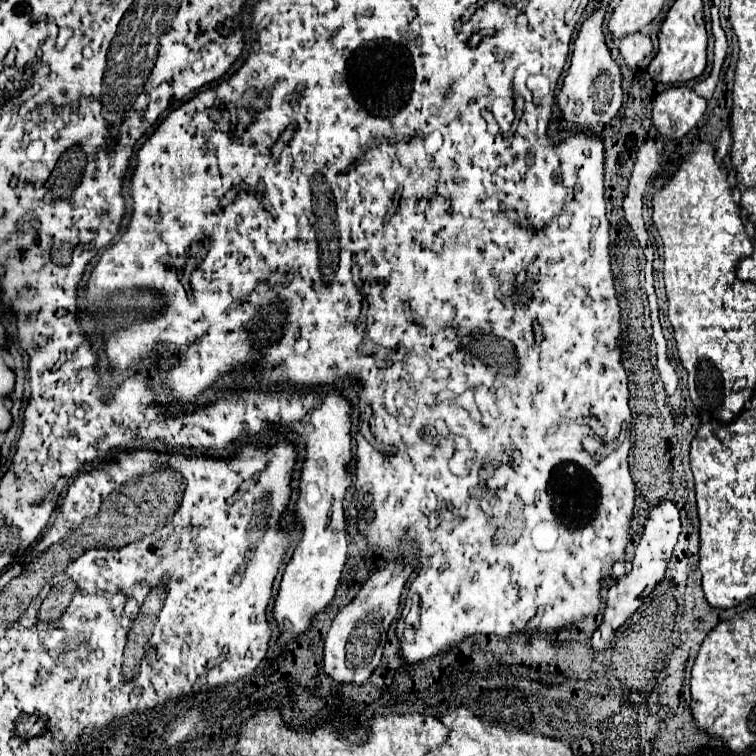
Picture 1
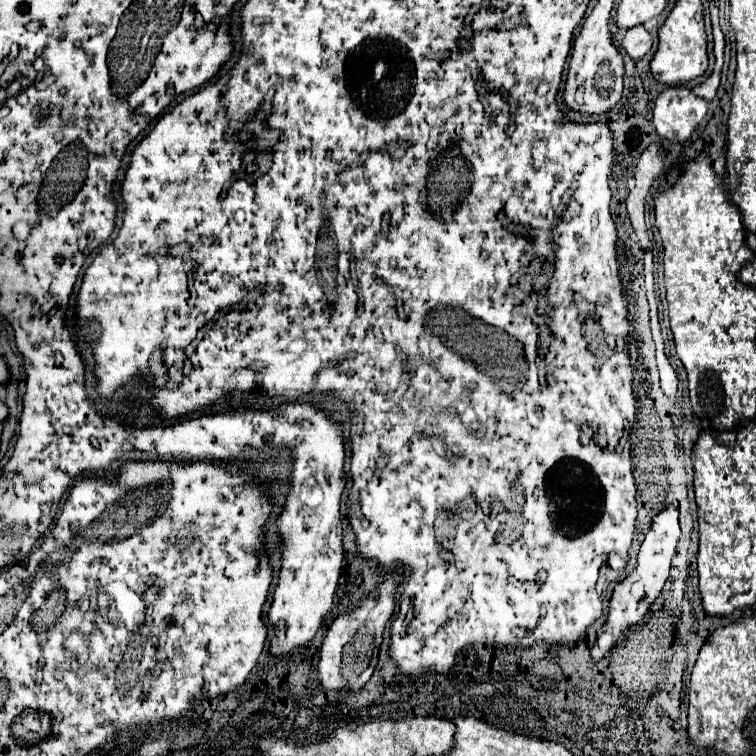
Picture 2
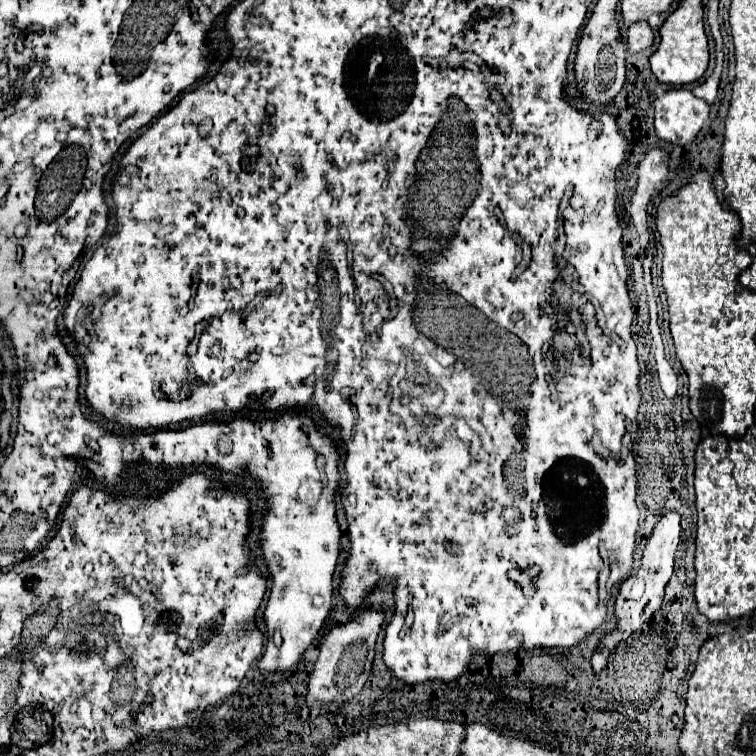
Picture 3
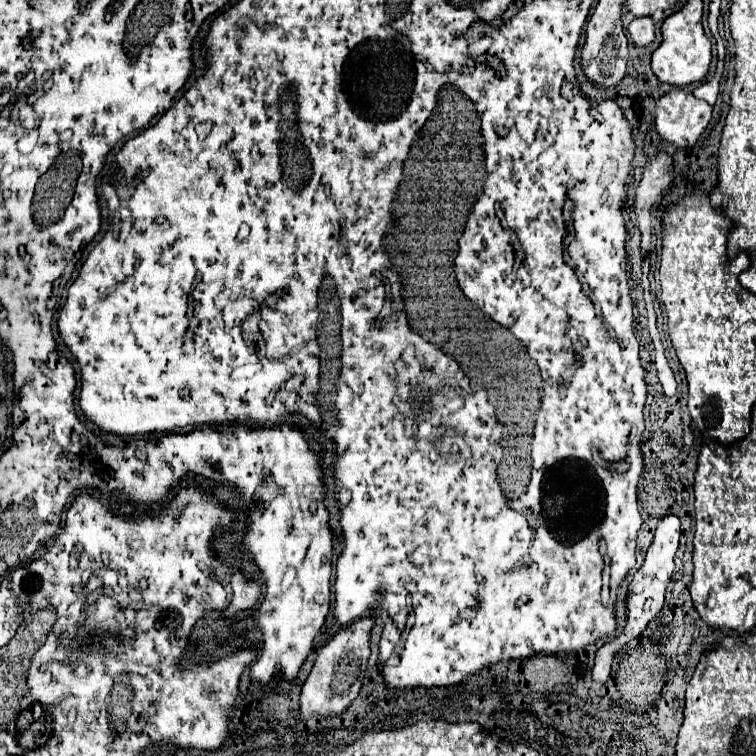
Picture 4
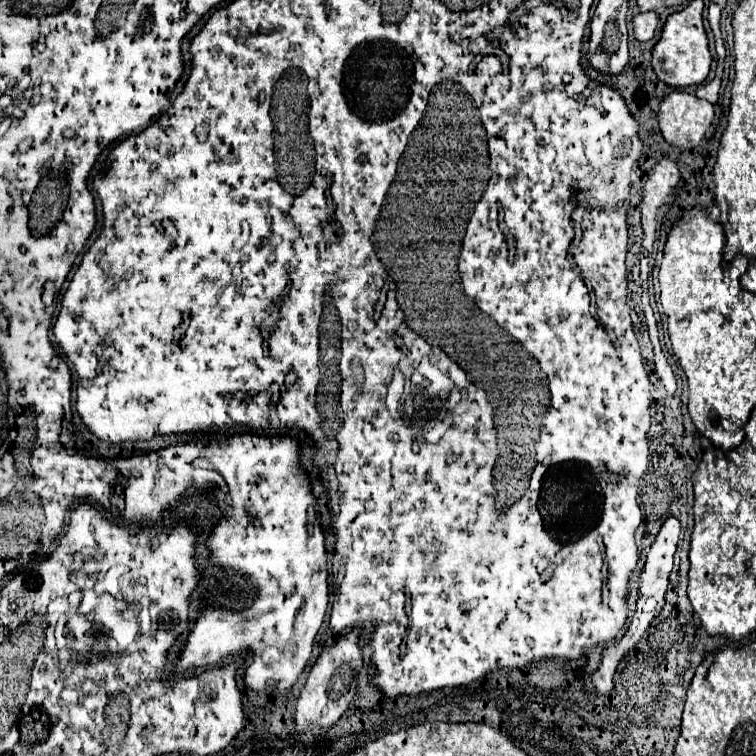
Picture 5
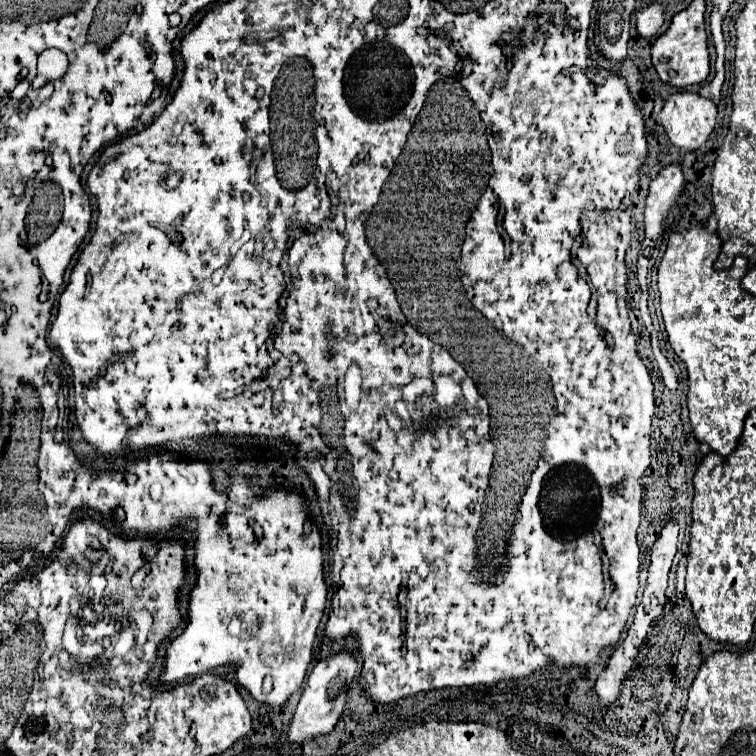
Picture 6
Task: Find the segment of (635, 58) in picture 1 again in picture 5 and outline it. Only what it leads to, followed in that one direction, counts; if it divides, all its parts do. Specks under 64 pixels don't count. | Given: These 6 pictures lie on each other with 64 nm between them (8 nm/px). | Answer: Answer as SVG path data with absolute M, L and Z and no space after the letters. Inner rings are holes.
M640 12L640 14L636 14L632 18L632 24L634 24L636 38L640 42L648 42L654 36L654 32L656 32L656 28L660 24L660 18L658 18L656 12Z

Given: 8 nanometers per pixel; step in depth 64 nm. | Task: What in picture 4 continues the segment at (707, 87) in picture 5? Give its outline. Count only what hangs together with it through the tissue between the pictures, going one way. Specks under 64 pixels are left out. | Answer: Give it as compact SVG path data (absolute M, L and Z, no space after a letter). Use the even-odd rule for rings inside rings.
M718 68L718 72L714 74L714 78L712 80L708 80L706 84L702 84L702 86L698 86L696 90L694 90L694 96L696 98L700 98L700 100L706 100L708 104L714 104L716 102L716 98L718 98L718 84L720 84L720 68Z

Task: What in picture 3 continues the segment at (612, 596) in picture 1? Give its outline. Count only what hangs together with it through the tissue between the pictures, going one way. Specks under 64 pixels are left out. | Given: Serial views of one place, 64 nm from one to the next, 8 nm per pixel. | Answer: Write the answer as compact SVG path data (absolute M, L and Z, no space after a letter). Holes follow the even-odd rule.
M668 512L666 516L660 518L660 522L654 526L652 534L650 534L648 546L646 546L644 556L642 556L640 570L636 574L632 574L620 586L620 594L616 598L616 616L618 616L616 630L602 638L600 646L596 648L596 652L592 656L592 668L594 668L596 674L606 670L610 652L620 642L628 640L634 632L638 632L652 618L652 614L660 608L660 604L664 600L664 588L666 588L666 584L668 584L668 580L672 576L672 570L674 570L674 554L676 554L678 544L680 544L680 516L676 512Z

